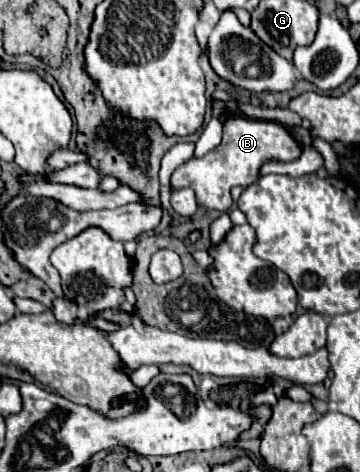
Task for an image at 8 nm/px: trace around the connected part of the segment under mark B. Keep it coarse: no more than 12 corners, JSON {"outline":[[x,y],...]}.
{"outline":[[231,115],[223,141],[179,165],[171,191],[191,187],[227,211],[231,187],[257,181],[265,161],[301,147],[275,121]]}

